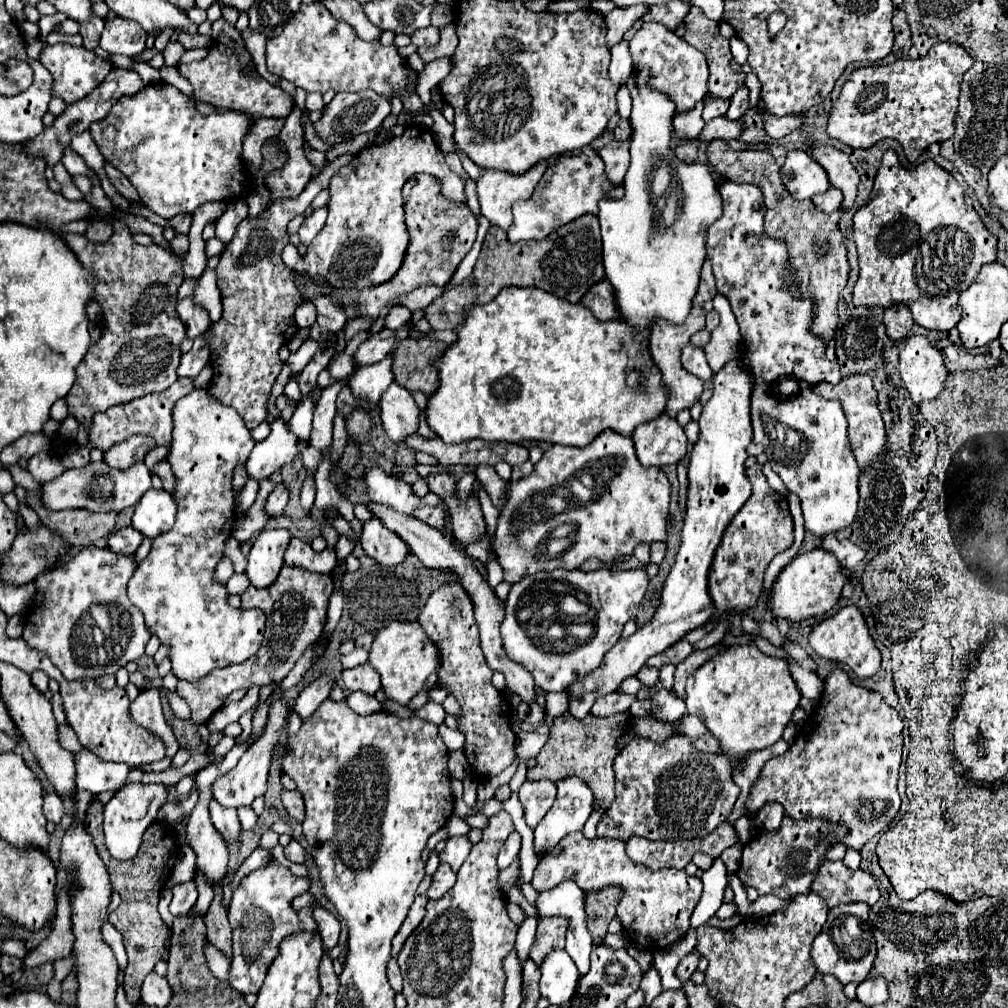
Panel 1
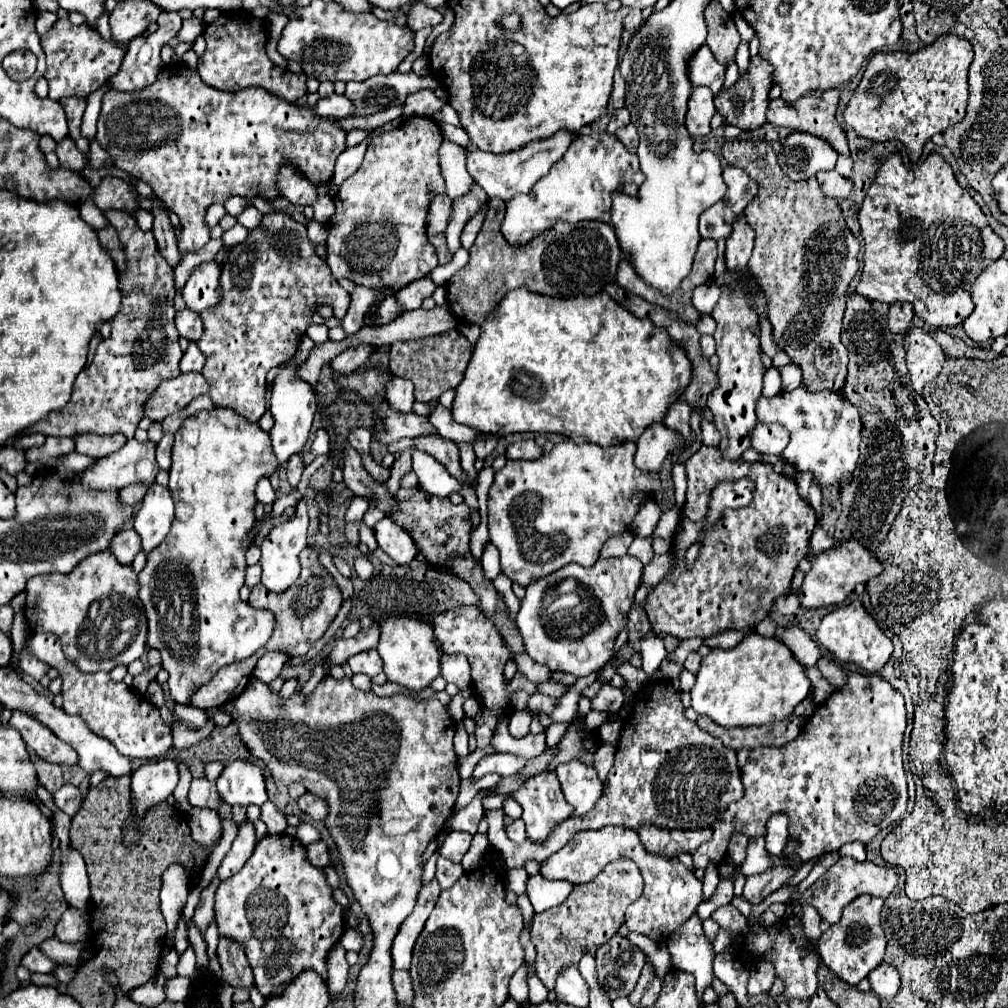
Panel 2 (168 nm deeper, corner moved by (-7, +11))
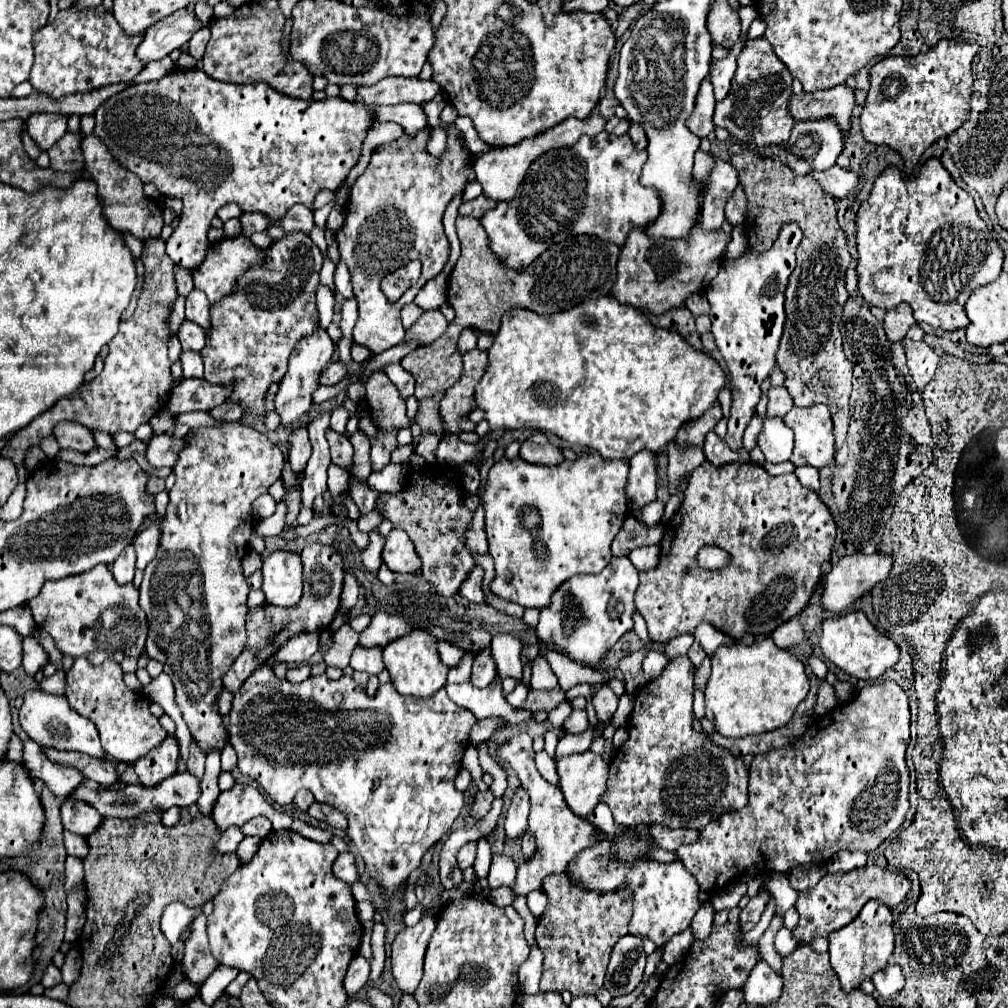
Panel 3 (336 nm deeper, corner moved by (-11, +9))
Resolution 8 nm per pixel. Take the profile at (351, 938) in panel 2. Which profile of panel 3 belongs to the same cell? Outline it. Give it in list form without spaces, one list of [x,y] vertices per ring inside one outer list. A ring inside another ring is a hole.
[[[376,923],[374,929],[372,929],[372,973],[370,973],[370,979],[378,979],[382,969],[384,969],[384,933],[386,933],[386,927],[382,923]]]

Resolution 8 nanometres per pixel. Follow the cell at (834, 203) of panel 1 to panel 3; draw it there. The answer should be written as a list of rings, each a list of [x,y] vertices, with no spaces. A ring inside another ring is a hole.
[[[838,165],[826,169],[826,171],[812,171],[812,177],[816,177],[816,181],[822,185],[824,193],[832,195],[834,199],[842,199],[846,197],[856,185],[858,185],[858,177],[852,171],[846,171]]]

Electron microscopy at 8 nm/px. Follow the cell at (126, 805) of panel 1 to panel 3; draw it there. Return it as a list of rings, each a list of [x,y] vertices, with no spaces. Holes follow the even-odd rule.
[[[168,735],[166,741],[158,749],[154,749],[152,753],[148,753],[146,757],[134,763],[140,783],[144,787],[156,787],[160,779],[174,775],[178,771],[178,757],[180,757],[178,741],[174,735]]]

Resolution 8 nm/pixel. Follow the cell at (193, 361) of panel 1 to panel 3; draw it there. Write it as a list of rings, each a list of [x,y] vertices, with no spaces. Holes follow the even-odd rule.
[[[182,351],[180,355],[182,361],[182,369],[184,369],[184,377],[204,377],[204,365],[202,365],[202,357],[196,351]]]

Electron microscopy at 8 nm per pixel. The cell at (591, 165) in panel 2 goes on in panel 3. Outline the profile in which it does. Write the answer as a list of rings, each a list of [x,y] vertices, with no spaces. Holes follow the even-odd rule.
[[[602,131],[596,137],[582,135],[576,145],[546,153],[532,163],[516,197],[510,203],[500,201],[496,209],[482,217],[480,223],[488,233],[490,249],[506,267],[524,269],[540,257],[550,243],[560,243],[570,235],[598,235],[622,247],[632,229],[658,217],[660,197],[654,189],[640,185],[646,151],[638,151],[628,135],[616,137]],[[580,143],[592,145],[576,147]]]

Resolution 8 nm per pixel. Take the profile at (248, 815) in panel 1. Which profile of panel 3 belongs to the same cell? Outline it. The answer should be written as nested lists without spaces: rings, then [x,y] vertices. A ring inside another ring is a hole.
[[[262,815],[250,819],[250,821],[244,823],[244,827],[242,827],[242,833],[244,833],[244,835],[264,837],[264,835],[268,835],[270,831],[272,831],[272,823],[270,823],[266,817],[262,817]]]

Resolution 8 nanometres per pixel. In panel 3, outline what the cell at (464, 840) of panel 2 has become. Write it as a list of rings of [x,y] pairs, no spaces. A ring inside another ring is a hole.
[[[466,843],[460,851],[458,851],[458,867],[466,869],[474,863],[476,857],[476,843]]]

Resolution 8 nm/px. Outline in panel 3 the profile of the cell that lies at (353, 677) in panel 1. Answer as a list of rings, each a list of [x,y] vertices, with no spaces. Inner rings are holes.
[[[356,647],[350,659],[350,667],[354,671],[366,671],[368,675],[378,675],[384,671],[384,663],[382,663],[382,649],[362,649]]]

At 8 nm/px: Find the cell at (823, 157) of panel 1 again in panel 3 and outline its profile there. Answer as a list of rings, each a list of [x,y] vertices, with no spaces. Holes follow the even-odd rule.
[[[836,85],[832,89],[792,95],[788,113],[800,119],[836,119],[842,135],[850,131],[850,115],[854,109],[854,91],[848,85]]]

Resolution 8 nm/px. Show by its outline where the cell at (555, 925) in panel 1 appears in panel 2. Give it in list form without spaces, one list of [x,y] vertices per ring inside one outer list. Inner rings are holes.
[[[620,859],[620,861],[612,861],[610,865],[606,865],[606,869],[594,881],[590,881],[588,885],[576,885],[562,905],[556,905],[556,907],[540,913],[540,915],[534,915],[532,943],[536,945],[536,951],[538,951],[538,955],[536,955],[536,975],[538,975],[538,979],[548,989],[554,989],[558,975],[566,967],[578,965],[584,953],[594,955],[596,949],[602,943],[610,941],[618,933],[618,929],[624,925],[624,911],[628,909],[630,903],[634,903],[642,895],[642,889],[644,889],[644,881],[642,881],[642,875],[638,871],[638,865],[630,859]]]

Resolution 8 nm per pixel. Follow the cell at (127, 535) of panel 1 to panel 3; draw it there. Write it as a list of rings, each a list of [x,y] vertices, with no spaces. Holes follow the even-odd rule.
[[[128,545],[116,559],[116,563],[110,565],[110,571],[116,579],[116,583],[126,585],[134,579],[134,569],[136,569],[136,551],[132,545]]]

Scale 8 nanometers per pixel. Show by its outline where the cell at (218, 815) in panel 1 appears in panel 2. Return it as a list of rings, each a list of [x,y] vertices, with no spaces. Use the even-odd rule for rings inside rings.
[[[192,779],[190,791],[188,791],[188,801],[192,807],[208,807],[208,809],[218,809],[220,807],[220,797],[216,797],[216,785],[212,781],[204,779]]]

